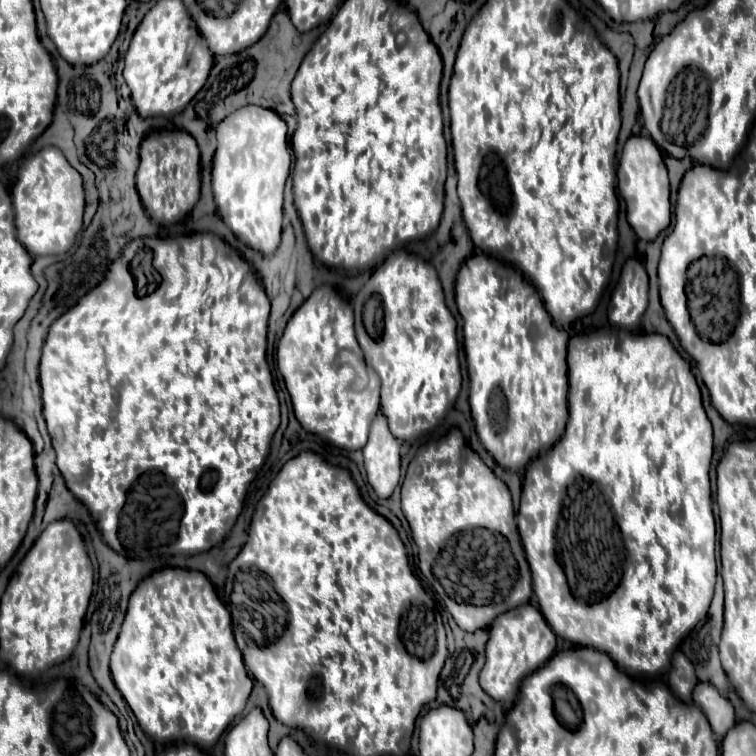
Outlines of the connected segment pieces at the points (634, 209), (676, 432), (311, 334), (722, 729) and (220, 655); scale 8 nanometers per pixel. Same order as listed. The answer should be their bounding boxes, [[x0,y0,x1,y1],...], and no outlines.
[[617,135,671,243],[517,329,717,677],[277,285,379,451],[693,683,735,739],[111,569,253,751]]

